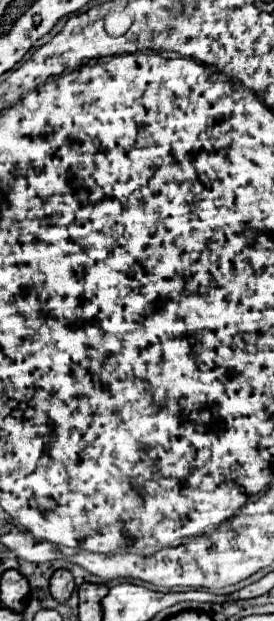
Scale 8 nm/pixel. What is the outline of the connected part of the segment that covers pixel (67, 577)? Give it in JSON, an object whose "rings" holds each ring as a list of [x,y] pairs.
{"rings":[[[56,570],[52,574],[52,578],[50,578],[50,594],[52,594],[52,598],[56,602],[64,604],[70,598],[70,594],[74,592],[74,588],[76,588],[74,578],[72,578],[72,574],[68,570]]]}

